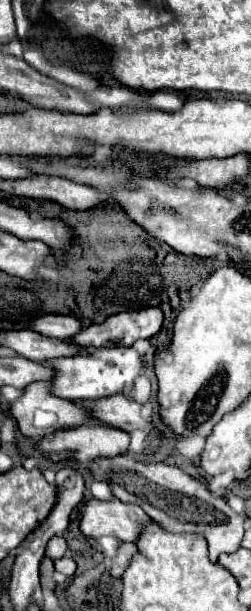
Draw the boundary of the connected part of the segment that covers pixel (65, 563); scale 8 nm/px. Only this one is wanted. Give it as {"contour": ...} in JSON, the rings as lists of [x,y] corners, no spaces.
{"contour":[[[63,556],[63,558],[55,560],[55,570],[57,570],[59,574],[67,576],[67,578],[75,574],[75,568],[77,568],[77,564],[75,564],[73,558],[69,558],[69,556]]]}

